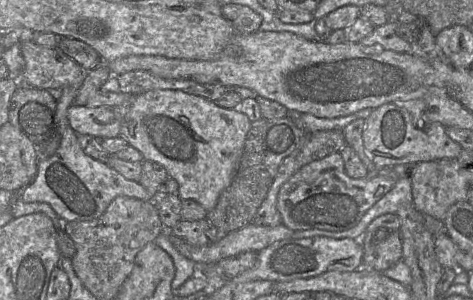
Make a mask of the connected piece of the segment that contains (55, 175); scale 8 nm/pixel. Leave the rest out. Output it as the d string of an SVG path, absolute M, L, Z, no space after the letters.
M65 87L57 93L57 126L59 147L56 152L37 163L33 180L20 191L20 198L26 202L43 202L50 205L62 222L92 221L99 219L109 204L118 196L152 201L152 197L139 183L124 178L114 169L85 154L78 143L78 134L71 128L67 111L73 105L78 88Z

